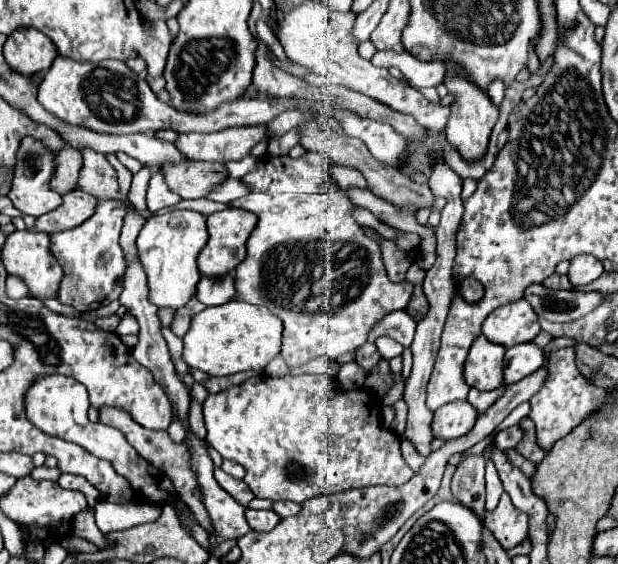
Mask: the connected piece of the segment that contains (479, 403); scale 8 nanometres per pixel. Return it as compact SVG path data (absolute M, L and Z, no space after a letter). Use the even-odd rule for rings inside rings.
M503 385L501 389L493 389L493 393L485 393L485 391L479 391L479 389L471 389L467 401L479 413L485 413L485 409L489 409L489 405L493 405L493 401L497 401L497 397L501 397L501 393L505 393L505 389L507 389L507 385Z

